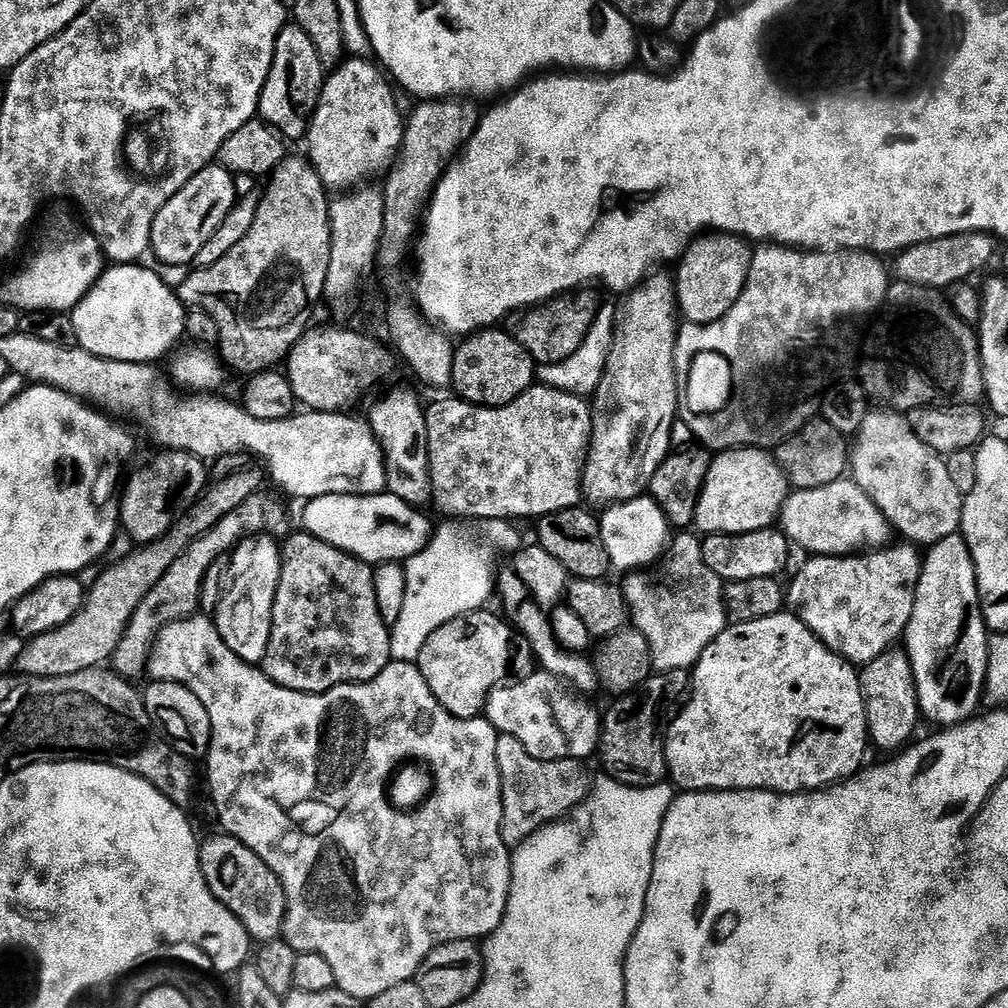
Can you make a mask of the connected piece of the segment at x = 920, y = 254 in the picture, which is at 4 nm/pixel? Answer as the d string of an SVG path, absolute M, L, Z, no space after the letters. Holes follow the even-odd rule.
M959 232L946 238L934 238L921 244L915 244L903 249L895 257L896 272L901 281L906 284L921 284L923 288L933 290L948 290L953 284L967 281L968 276L975 274L979 268L993 263L997 255L997 237L991 232ZM993 255L993 256L992 256Z

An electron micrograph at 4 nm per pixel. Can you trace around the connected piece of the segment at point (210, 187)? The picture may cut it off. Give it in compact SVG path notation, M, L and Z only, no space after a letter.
M213 162L203 168L182 190L165 202L152 220L150 252L164 264L188 264L208 244L208 239L224 224L224 219L236 204L236 184L233 173Z

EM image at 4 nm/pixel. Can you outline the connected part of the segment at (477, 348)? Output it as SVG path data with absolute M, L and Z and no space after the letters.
M477 330L455 345L452 354L451 391L459 399L484 408L497 408L514 402L527 388L533 387L538 365L526 349L507 331Z

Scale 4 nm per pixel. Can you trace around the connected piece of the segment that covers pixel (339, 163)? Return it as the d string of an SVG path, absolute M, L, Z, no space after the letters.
M347 60L333 71L337 71L333 76L331 73L325 79L324 89L320 92L320 103L316 105L316 110L308 121L306 133L307 159L328 190L356 190L367 185L367 180L372 180L375 176L383 177L395 165L404 143L406 120L403 115L400 117L400 108L396 105L395 94L392 93L393 85L386 79L385 73L375 63L372 65L364 60Z

